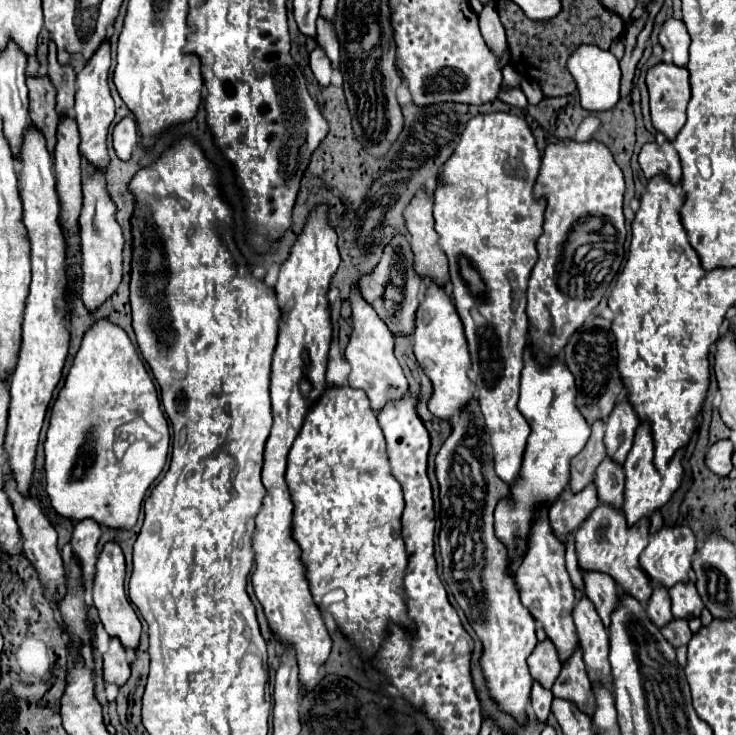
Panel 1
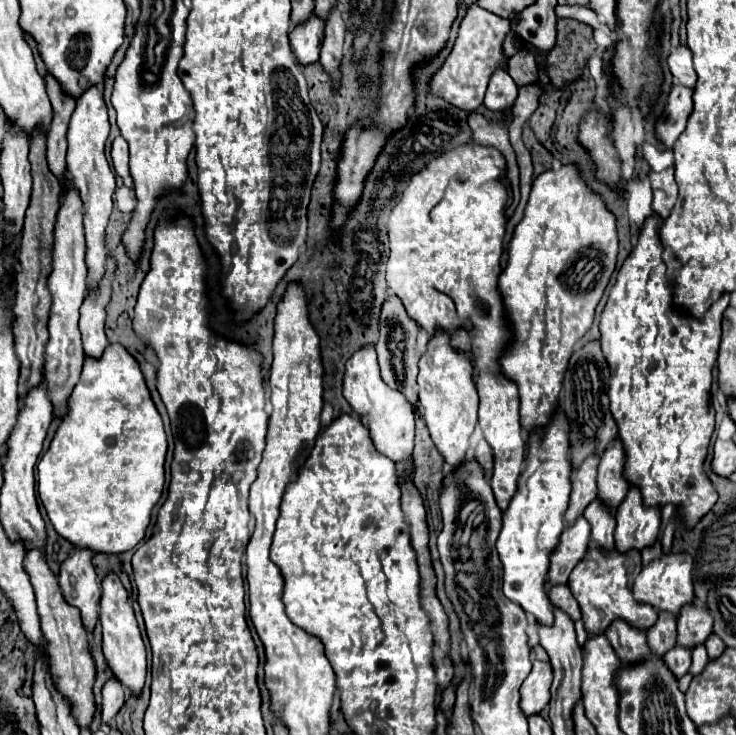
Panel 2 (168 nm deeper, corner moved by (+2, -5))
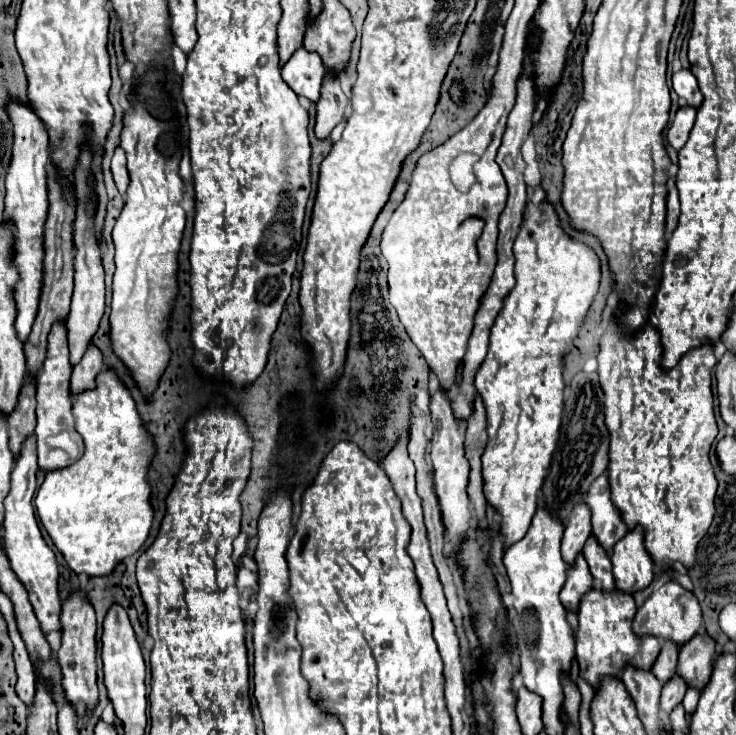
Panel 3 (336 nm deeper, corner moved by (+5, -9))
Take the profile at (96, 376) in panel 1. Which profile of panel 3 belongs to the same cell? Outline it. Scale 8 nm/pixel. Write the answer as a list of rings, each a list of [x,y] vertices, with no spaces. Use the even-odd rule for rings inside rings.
[[[113,370],[101,372],[97,376],[97,388],[87,390],[75,398],[73,416],[75,430],[85,442],[85,454],[75,464],[63,470],[49,472],[45,476],[45,482],[35,496],[37,516],[75,574],[87,574],[89,578],[107,576],[123,558],[135,554],[149,534],[153,508],[149,502],[151,488],[147,484],[147,472],[155,456],[155,446],[141,424],[137,406],[129,390],[119,382]]]

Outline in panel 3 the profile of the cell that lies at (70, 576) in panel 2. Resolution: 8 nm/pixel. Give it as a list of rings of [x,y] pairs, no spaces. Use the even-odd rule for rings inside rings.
[[[71,594],[63,602],[63,638],[61,638],[61,648],[57,650],[57,660],[63,672],[63,694],[67,702],[77,710],[77,706],[83,706],[83,712],[91,714],[95,706],[99,704],[99,692],[97,692],[97,620],[95,620],[95,610],[87,602],[87,598],[81,598],[81,594]]]

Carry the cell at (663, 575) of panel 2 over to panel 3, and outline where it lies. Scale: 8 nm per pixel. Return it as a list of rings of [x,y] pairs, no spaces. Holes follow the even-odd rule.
[[[665,580],[637,610],[635,620],[633,620],[633,632],[637,636],[655,636],[659,640],[683,646],[701,630],[701,624],[703,624],[701,608],[699,608],[697,598],[685,588],[681,588],[675,580]]]

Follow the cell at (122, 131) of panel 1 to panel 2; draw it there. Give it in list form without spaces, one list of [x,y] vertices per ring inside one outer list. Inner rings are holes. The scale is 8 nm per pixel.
[[[116,136],[114,142],[112,142],[112,164],[114,164],[114,170],[118,176],[126,178],[130,172],[128,172],[128,144],[122,136]]]

